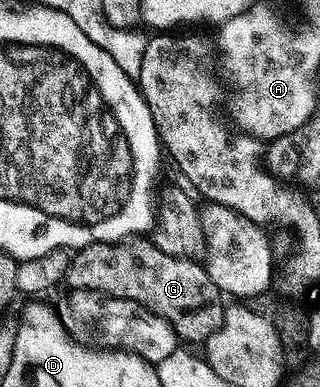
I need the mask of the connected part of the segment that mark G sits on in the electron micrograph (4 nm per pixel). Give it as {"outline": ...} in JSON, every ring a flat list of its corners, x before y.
{"outline":[[126,239,120,243,96,241,72,254,64,284,70,290,86,289,139,303,162,317,182,342,204,343,223,323,227,305,219,287,200,260,172,257,149,239]]}

